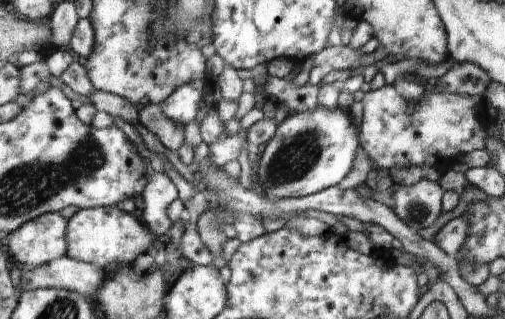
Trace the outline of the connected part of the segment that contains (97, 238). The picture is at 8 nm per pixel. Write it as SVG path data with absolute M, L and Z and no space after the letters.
M118 206L101 207L101 208L82 208L79 209L68 221L65 229L65 242L68 244L68 251L65 253L72 259L84 262L95 263L96 266L103 267L107 270L117 270L118 263L122 259L122 265L130 265L132 261L144 253L149 248L155 235L148 231L147 225L142 225L136 221L132 214L122 211Z

